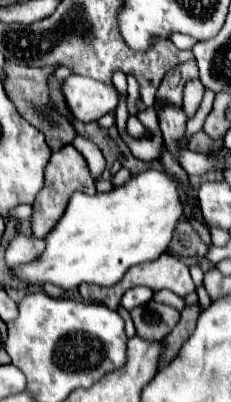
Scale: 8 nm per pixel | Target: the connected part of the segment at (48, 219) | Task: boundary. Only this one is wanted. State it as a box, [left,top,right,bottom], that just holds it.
[31,146,95,238]

